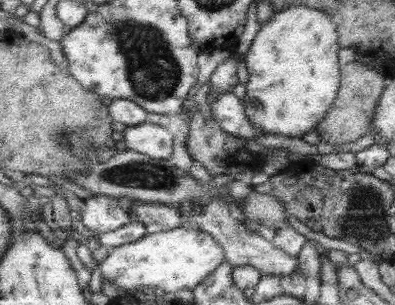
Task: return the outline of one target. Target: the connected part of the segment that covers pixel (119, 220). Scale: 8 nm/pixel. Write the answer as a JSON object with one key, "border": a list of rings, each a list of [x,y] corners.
{"border":[[[95,195],[85,200],[81,221],[91,231],[113,232],[134,221],[122,202],[105,195]]]}

